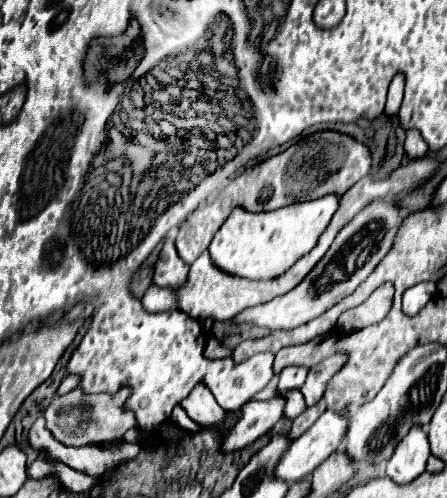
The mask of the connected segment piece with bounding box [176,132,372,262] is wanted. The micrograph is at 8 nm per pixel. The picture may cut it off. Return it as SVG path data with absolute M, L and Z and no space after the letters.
M316 132L292 144L278 156L246 168L240 176L230 180L218 196L204 208L194 210L182 224L176 238L178 256L184 262L194 262L212 242L218 228L226 222L230 212L240 206L248 212L270 212L288 204L320 198L320 192L346 192L356 180L370 172L370 150L366 144L338 132Z

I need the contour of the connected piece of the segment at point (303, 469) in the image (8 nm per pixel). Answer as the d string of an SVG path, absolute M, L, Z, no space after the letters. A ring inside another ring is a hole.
M324 412L324 416L318 418L316 424L312 424L310 430L306 430L298 440L294 440L290 444L290 448L280 456L280 462L276 464L276 470L272 472L272 476L276 480L282 480L282 482L298 482L302 480L304 476L308 476L316 466L320 466L332 452L338 450L340 442L344 440L344 432L346 432L346 426L348 426L348 416L338 416L334 412Z

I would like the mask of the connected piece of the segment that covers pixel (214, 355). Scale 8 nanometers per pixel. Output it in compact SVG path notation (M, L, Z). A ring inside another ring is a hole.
M208 338L206 358L210 358L210 360L220 360L220 358L228 358L228 356L232 356L232 350L230 350L230 348L226 348L226 346L224 346L222 342L218 342L218 340L210 342L210 338Z

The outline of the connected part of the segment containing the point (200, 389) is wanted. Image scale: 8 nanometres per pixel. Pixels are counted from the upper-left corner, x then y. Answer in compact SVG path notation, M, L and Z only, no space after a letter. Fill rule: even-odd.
M198 384L188 394L188 398L182 400L182 408L202 428L222 426L228 420L228 416L230 416L230 412L226 412L224 408L220 408L218 402L212 398L210 390L206 386L202 386L202 384Z

